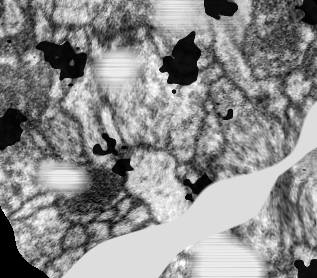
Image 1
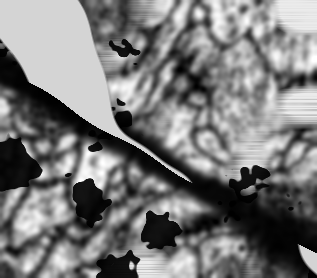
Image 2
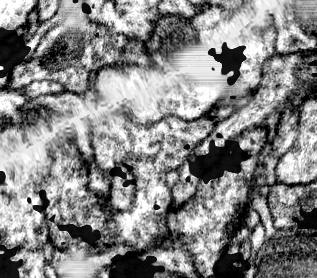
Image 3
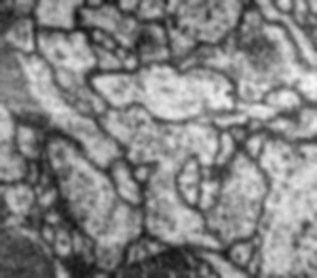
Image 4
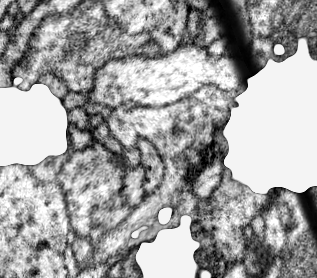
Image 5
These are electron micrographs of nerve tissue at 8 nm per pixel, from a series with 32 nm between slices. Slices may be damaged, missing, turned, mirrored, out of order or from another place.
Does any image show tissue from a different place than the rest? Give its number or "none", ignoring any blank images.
none

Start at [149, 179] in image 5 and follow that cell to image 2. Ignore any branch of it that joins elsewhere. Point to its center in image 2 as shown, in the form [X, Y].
[207, 139]

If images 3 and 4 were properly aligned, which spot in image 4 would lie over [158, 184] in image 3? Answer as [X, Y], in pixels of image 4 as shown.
[152, 183]

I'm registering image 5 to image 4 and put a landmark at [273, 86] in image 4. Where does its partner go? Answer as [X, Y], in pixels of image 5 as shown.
[61, 75]

